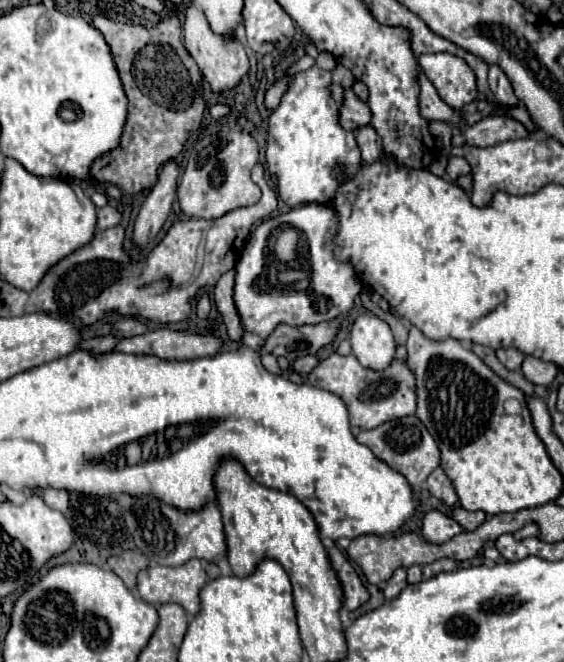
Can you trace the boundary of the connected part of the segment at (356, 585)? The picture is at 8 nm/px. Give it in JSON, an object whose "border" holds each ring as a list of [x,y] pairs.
{"border":[[[331,548],[329,550],[329,558],[331,558],[331,564],[333,564],[333,570],[337,572],[339,580],[341,580],[341,586],[343,586],[343,596],[345,596],[345,602],[343,602],[343,608],[345,610],[357,610],[361,604],[365,604],[371,594],[369,590],[365,588],[365,584],[361,582],[359,574],[355,572],[355,568],[349,564],[349,560],[343,556],[341,550],[337,548]]]}

